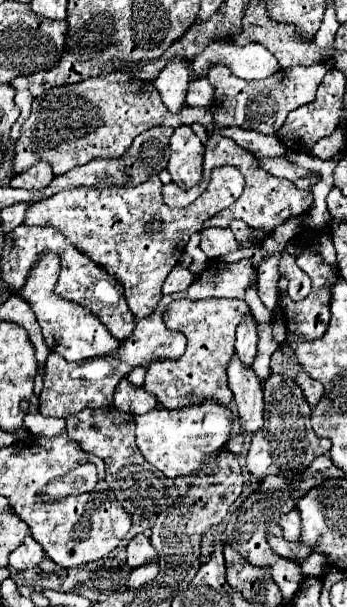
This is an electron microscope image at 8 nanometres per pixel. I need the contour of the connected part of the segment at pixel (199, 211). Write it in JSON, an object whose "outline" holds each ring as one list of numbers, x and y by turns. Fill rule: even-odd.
{"outline":[[216,167,210,175,206,191,188,207,172,209,162,201,162,181,150,177,136,187,74,187,34,203,24,217,24,225,48,225,62,231,74,247,86,253,94,263,118,277,124,285,124,295,130,311,142,319,154,313,162,299,162,285,174,265,180,261,188,239,202,231,202,221,212,219,222,209,230,207,244,189,244,177,236,167],[150,219,164,223,158,235,144,231]]}

